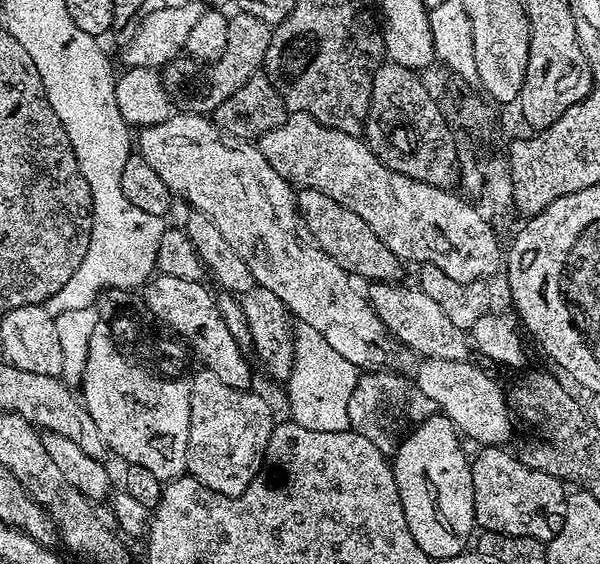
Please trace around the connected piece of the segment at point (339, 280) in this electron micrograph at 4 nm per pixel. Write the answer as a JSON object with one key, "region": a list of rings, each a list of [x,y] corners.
{"region":[[[176,112],[162,124],[145,126],[139,131],[138,152],[144,157],[146,164],[150,164],[150,168],[154,168],[154,172],[158,172],[158,176],[162,176],[166,188],[170,188],[177,199],[185,198],[192,205],[191,209],[195,213],[205,214],[214,224],[214,228],[218,228],[218,232],[222,232],[224,239],[229,242],[230,248],[234,248],[234,252],[238,252],[238,256],[246,264],[246,268],[250,268],[250,276],[254,276],[256,285],[262,288],[270,288],[270,292],[274,292],[274,296],[278,296],[278,300],[282,300],[282,304],[288,309],[293,319],[297,323],[317,330],[326,340],[326,344],[330,344],[330,348],[334,348],[334,352],[338,352],[338,356],[346,356],[346,360],[350,360],[350,364],[354,364],[361,371],[371,372],[377,368],[384,368],[392,364],[392,361],[402,353],[400,343],[395,341],[392,335],[389,334],[388,326],[376,314],[371,302],[361,291],[360,294],[356,291],[355,284],[357,285],[357,283],[353,281],[346,271],[338,268],[338,264],[330,256],[326,256],[326,252],[322,252],[317,248],[311,237],[305,236],[306,231],[302,225],[300,211],[296,208],[296,194],[293,187],[282,176],[278,176],[278,172],[274,172],[274,168],[270,168],[266,156],[262,156],[260,147],[255,141],[246,138],[235,138],[233,134],[224,133],[211,117],[202,114]]]}

